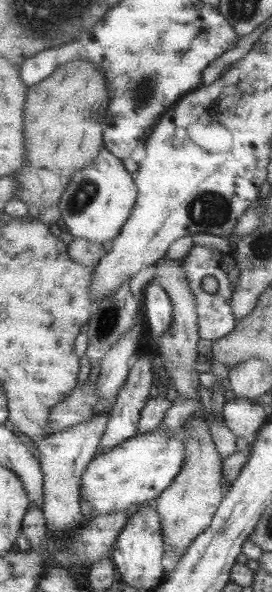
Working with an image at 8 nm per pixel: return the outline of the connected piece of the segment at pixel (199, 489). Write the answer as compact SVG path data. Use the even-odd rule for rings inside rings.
M204 409L191 415L190 421L185 426L189 432L189 439L187 439L187 461L182 467L183 471L178 474L173 485L155 501L161 516L166 547L183 551L184 554L195 543L198 535L211 525L219 506L226 499L227 491L222 484L224 461L213 441L209 426Z

